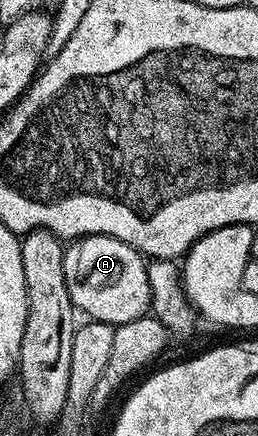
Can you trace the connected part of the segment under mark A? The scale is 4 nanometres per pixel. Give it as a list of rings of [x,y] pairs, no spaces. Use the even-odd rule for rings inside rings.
[[[87,236],[72,240],[65,248],[63,269],[74,308],[80,312],[82,310],[90,320],[116,327],[150,312],[151,291],[146,260],[137,249],[122,240],[111,236]]]

